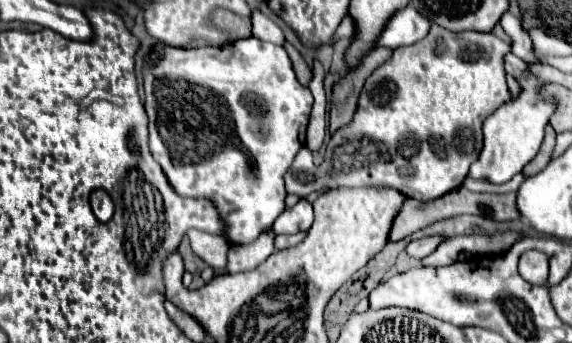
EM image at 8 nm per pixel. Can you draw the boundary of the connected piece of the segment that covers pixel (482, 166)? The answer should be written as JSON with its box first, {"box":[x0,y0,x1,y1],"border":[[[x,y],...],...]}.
{"box":[470,53,556,185],"border":[[[514,53],[506,55],[506,73],[518,81],[522,91],[518,97],[512,97],[508,103],[500,105],[490,117],[486,117],[484,149],[480,151],[480,157],[476,159],[476,163],[470,165],[470,177],[488,179],[498,185],[510,181],[516,173],[522,171],[524,165],[528,165],[534,159],[544,139],[544,127],[548,125],[548,119],[556,111],[556,99],[554,97],[546,99],[542,95],[542,89],[548,83],[534,77],[528,69],[528,63],[518,59]]]}

